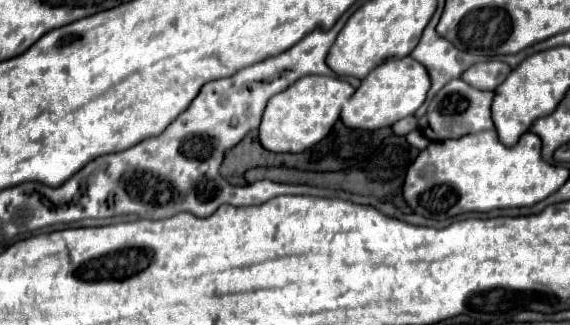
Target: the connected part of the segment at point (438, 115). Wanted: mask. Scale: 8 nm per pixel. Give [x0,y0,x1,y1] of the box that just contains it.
[424,79,494,141]

